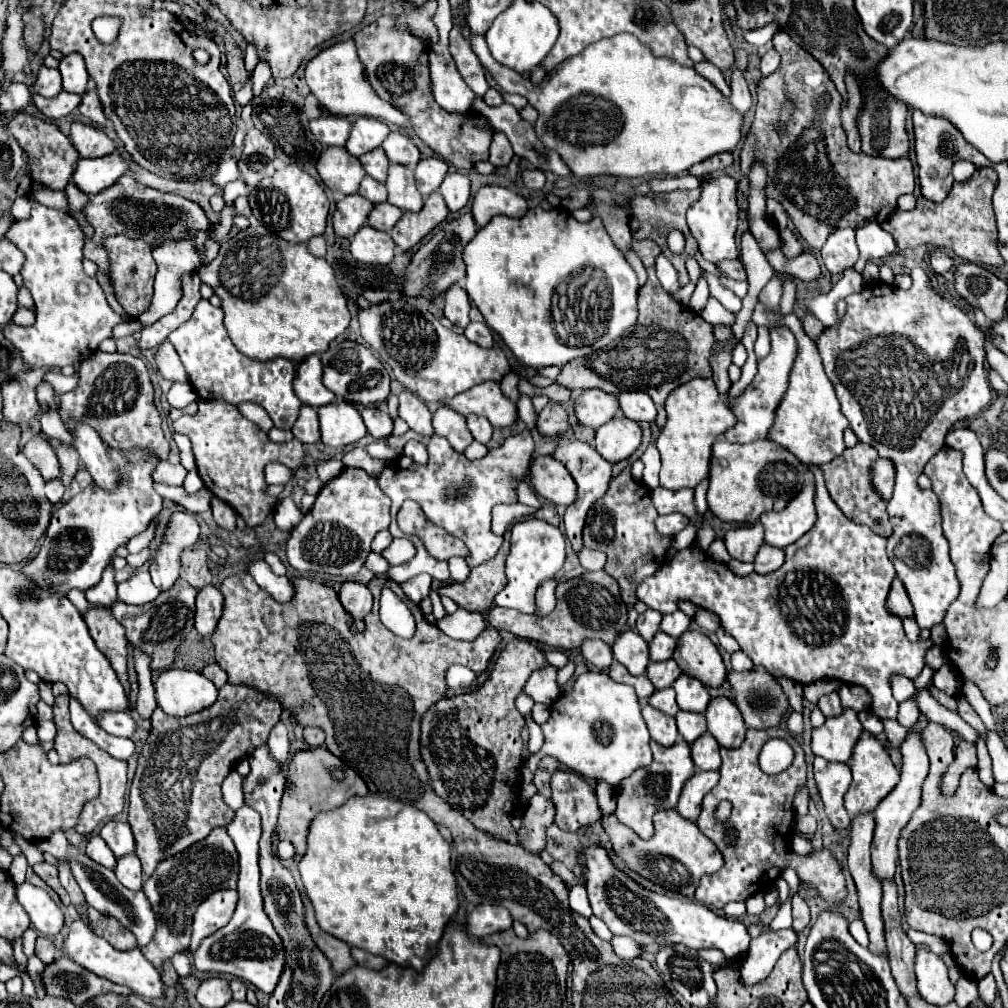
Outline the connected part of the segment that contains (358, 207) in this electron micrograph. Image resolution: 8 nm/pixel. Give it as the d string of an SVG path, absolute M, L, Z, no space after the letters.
M360 194L342 198L336 204L336 212L332 216L334 232L342 238L352 238L362 228L362 224L366 222L372 208L374 208L374 204L366 198L362 198Z

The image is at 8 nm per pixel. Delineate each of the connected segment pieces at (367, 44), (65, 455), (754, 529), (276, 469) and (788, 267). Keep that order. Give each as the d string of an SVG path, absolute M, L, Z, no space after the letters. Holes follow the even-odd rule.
M382 16L370 26L362 28L354 34L360 62L364 65L366 76L374 92L400 108L414 122L416 134L422 142L432 148L440 158L454 164L456 168L470 170L470 162L488 160L488 146L492 142L490 130L476 128L476 120L472 116L446 114L434 100L430 92L430 76L428 76L428 48L416 36L407 30L394 30L394 16ZM392 63L396 66L375 66Z
M40 432L46 442L54 448L56 456L58 456L58 462L60 462L60 468L62 468L62 482L64 486L70 486L70 482L74 480L76 472L78 472L78 452L72 450L68 444L56 440L56 438L48 438L44 432Z
M756 522L752 526L728 530L724 542L732 558L740 562L754 562L754 554L764 544L764 528L760 522Z
M268 464L264 470L264 478L268 484L286 484L292 476L292 470L282 464Z
M774 250L774 254L766 254L766 258L772 264L772 268L778 270L780 274L790 274L790 276L806 280L806 282L818 280L822 274L820 264L812 254L800 254L798 258L786 260L780 250Z

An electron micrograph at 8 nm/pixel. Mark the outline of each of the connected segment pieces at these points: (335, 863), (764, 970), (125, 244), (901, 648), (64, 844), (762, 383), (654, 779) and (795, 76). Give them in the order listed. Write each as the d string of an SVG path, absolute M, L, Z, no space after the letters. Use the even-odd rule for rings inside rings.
M352 796L344 806L336 808L336 810L328 810L328 812L320 812L308 830L308 838L306 838L306 854L300 858L298 870L304 882L304 890L314 906L316 912L316 920L320 924L322 930L326 930L328 934L348 942L350 946L358 946L370 954L378 954L382 958L386 958L388 962L394 962L398 966L410 966L414 970L422 970L422 966L426 966L436 954L438 954L438 942L442 938L444 926L446 922L452 918L452 914L458 910L458 892L456 892L456 878L452 874L450 868L450 844L444 842L444 838L440 836L436 824L418 808L410 806L410 804L402 804L398 800L388 800L382 796Z
M792 928L780 932L764 930L762 936L750 942L750 954L742 962L742 974L740 974L742 982L754 984L764 980L774 968L780 954L784 954L796 942L798 942L798 934Z
M114 236L114 238L106 238L104 242L108 256L110 256L110 264L112 264L112 282L114 282L114 292L118 302L122 304L122 308L130 314L130 316L140 316L144 310L148 310L150 306L150 298L152 298L152 282L154 282L154 274L156 274L156 262L152 258L152 248L146 242L138 242L138 240L130 240L126 236Z
M806 464L806 468L812 472L816 484L816 522L798 542L784 550L786 562L774 574L760 576L752 572L748 576L736 576L728 570L726 564L712 560L696 546L688 546L680 550L670 560L670 564L664 564L658 574L646 578L638 586L636 594L652 610L662 614L676 612L680 600L688 600L704 610L710 610L720 618L722 628L736 638L742 652L750 656L756 666L764 666L772 676L786 676L798 684L810 684L822 678L860 684L872 696L870 710L880 720L896 720L898 702L892 696L892 676L906 676L916 680L924 668L924 656L934 642L910 642L902 630L902 620L894 618L886 610L886 598L892 580L896 578L894 564L886 552L886 538L874 534L868 526L850 522L832 502L820 466Z
M56 830L52 836L48 836L46 840L38 842L36 846L38 846L40 852L48 852L48 854L52 854L54 858L64 860L64 862L70 864L70 870L72 870L72 874L74 874L80 890L84 892L88 906L100 910L102 914L114 916L122 926L126 926L130 932L134 932L140 948L144 948L144 946L150 942L150 938L152 938L152 934L154 934L156 918L154 918L154 912L152 912L152 908L150 908L150 902L146 900L146 896L144 896L142 890L132 892L132 890L128 890L128 888L124 888L124 886L116 880L114 870L96 864L96 862L90 860L84 852L80 852L76 846L72 846L72 844L68 842L68 838L64 836L64 830Z
M786 326L770 328L770 338L770 354L758 362L758 374L756 374L754 382L746 388L746 392L738 400L732 402L732 412L736 414L738 422L736 422L736 426L732 426L730 430L724 432L728 442L746 444L746 442L766 438L766 434L768 434L768 430L772 426L772 420L774 420L774 410L776 410L782 394L786 392L788 372L790 372L790 366L792 366L792 362L796 358L796 348L798 348L796 338Z
M678 738L678 742L670 748L660 746L658 742L650 742L654 760L650 766L638 768L632 776L628 776L626 780L620 782L618 786L618 796L616 796L616 812L614 816L626 824L628 828L632 828L640 838L650 840L654 834L654 826L652 826L652 816L658 810L668 810L668 808L676 808L680 790L684 786L684 782L688 778L692 778L696 774L696 766L690 758L690 744L682 738Z
M782 30L776 32L772 42L774 42L774 50L782 56L782 64L774 74L758 82L758 88L756 88L758 106L754 112L750 134L746 134L746 142L740 154L742 172L748 174L754 158L764 160L764 166L768 168L768 186L766 186L768 198L780 200L788 216L792 218L798 234L810 244L810 248L820 250L828 234L836 228L856 230L860 224L870 220L878 224L886 222L886 218L890 218L890 214L896 210L898 196L910 194L914 190L914 170L909 158L892 160L850 152L846 146L846 132L840 120L842 98L834 82L826 74L826 70L812 54L808 54L802 46L798 46L786 32ZM786 100L794 102L794 110L790 114L790 120L782 124L778 122L778 114Z

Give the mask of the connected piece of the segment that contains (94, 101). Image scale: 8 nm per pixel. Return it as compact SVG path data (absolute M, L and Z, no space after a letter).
M86 92L78 110L80 110L82 116L90 118L96 126L100 126L100 128L106 126L106 116L104 116L104 112L102 112L102 104L100 104L96 92Z

